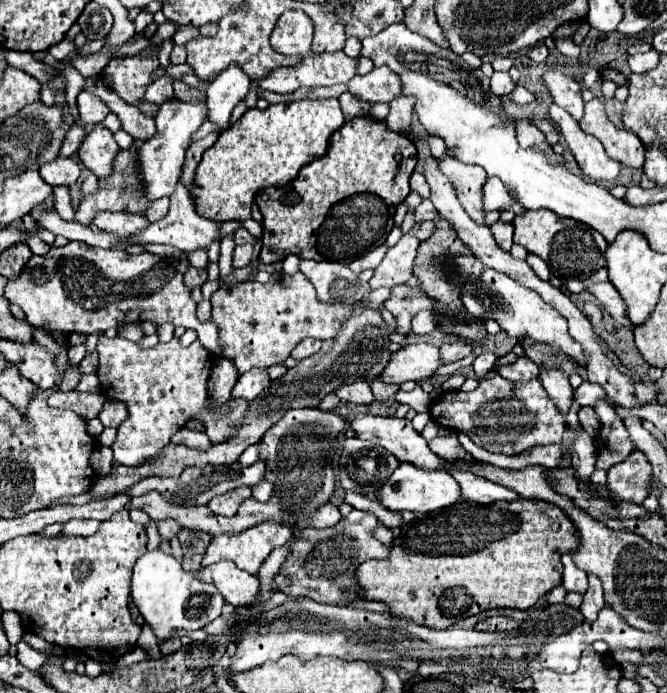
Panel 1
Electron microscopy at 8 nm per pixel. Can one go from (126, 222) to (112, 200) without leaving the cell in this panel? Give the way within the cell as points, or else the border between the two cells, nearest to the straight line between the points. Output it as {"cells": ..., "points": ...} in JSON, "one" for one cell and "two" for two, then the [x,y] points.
{"cells":"two","points":[[93,223],[93,220],[96,218],[96,215],[98,213],[106,211],[139,213],[142,215],[146,214]]}

